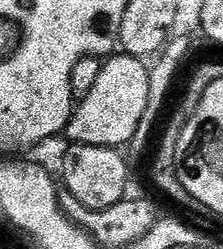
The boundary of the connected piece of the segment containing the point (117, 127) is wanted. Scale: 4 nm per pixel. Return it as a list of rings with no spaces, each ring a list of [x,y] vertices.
[[[113,55],[102,64],[99,77],[87,95],[76,102],[67,130],[68,140],[74,145],[94,145],[117,149],[129,145],[146,120],[149,98],[149,69],[140,57]]]

